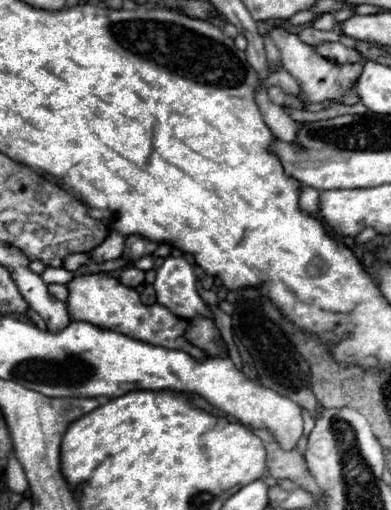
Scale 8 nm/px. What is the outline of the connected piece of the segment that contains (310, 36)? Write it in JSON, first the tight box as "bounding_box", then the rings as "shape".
{"bounding_box":[297,26,343,46],"shape":[[[305,26],[299,34],[297,34],[305,44],[311,44],[311,46],[315,46],[315,44],[321,44],[321,42],[337,42],[343,34],[339,32],[339,30],[331,30],[331,32],[321,32],[321,30],[317,30],[317,28],[313,28],[313,26]]]}

